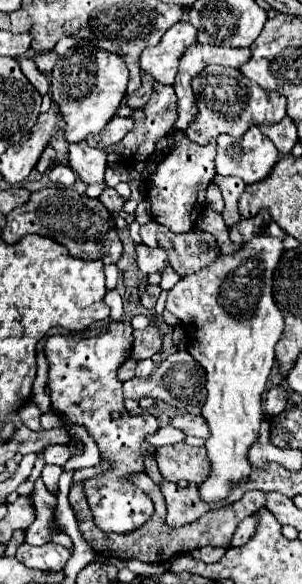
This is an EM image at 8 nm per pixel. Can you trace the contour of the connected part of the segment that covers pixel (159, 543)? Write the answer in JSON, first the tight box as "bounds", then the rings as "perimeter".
{"bounds":[69,473,265,563],"perimeter":[[[139,473],[139,475],[133,475],[131,481],[135,481],[135,485],[145,491],[151,499],[157,499],[155,503],[155,511],[153,511],[153,517],[149,519],[149,525],[143,525],[141,529],[129,533],[129,535],[119,535],[119,533],[103,533],[95,527],[95,521],[93,521],[93,515],[91,515],[91,509],[87,507],[87,501],[83,497],[83,487],[81,483],[73,485],[71,491],[69,491],[69,503],[75,511],[75,519],[77,519],[77,525],[79,525],[79,533],[83,535],[83,539],[93,547],[93,551],[97,555],[107,555],[107,557],[117,557],[117,559],[139,559],[143,563],[167,563],[173,555],[177,553],[185,553],[185,551],[191,551],[191,549],[199,549],[199,547],[225,547],[229,549],[231,547],[231,539],[233,539],[233,533],[237,529],[237,525],[257,513],[261,507],[265,507],[265,493],[263,491],[247,491],[239,501],[235,501],[233,505],[229,507],[223,507],[217,511],[217,517],[201,517],[199,521],[191,523],[191,525],[185,525],[181,529],[171,529],[165,525],[165,499],[163,499],[163,493],[161,489],[145,475],[145,473]]]}

